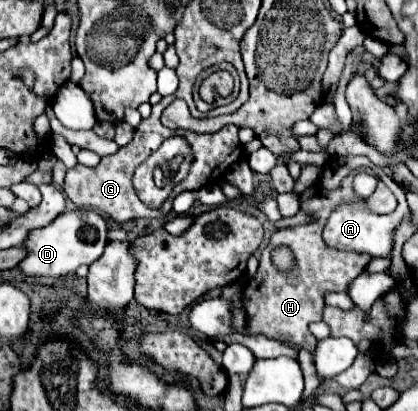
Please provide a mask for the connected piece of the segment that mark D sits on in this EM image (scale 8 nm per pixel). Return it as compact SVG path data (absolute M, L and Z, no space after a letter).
M77 208L57 216L49 226L39 228L25 242L27 258L19 264L19 268L29 276L51 276L61 278L69 272L75 272L81 264L89 266L101 258L103 248L107 244L107 222L95 210Z

